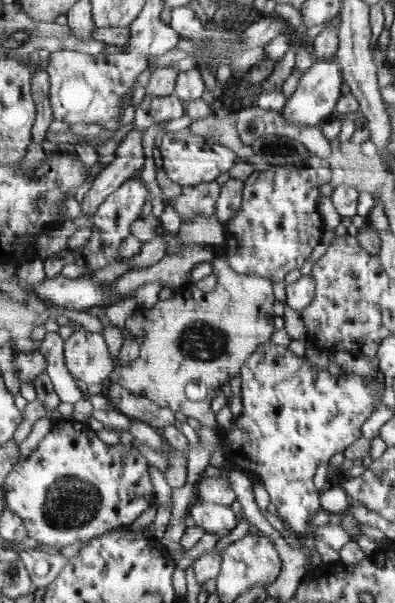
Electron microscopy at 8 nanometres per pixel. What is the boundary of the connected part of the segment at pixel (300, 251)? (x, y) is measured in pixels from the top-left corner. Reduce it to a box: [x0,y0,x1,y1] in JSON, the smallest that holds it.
[218,152,331,283]

